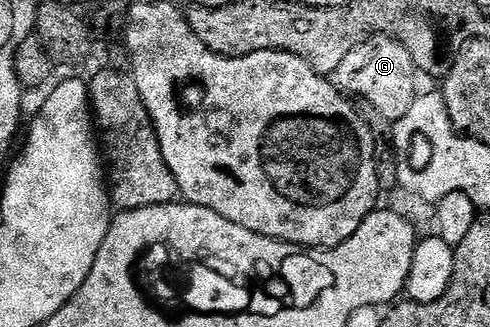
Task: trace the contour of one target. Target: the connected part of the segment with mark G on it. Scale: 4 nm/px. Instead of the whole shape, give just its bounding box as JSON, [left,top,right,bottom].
[331,35,419,121]

